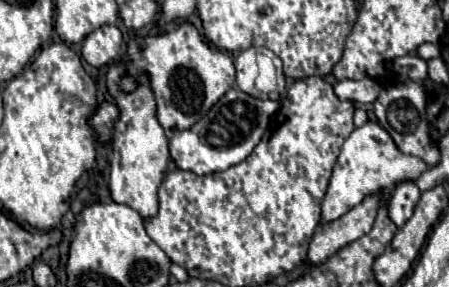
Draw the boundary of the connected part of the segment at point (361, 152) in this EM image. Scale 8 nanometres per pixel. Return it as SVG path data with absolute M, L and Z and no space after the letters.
M373 121L365 123L363 127L355 129L341 147L337 165L333 169L333 177L329 181L329 189L321 203L321 223L325 225L339 219L349 209L359 205L367 193L371 195L377 189L391 187L405 179L415 181L423 171L427 171L427 163L423 159L401 153L385 129L381 129Z

